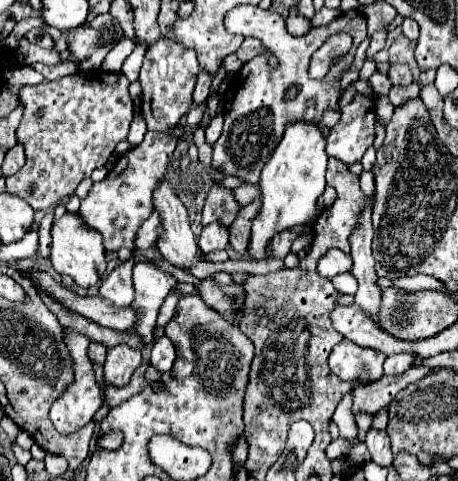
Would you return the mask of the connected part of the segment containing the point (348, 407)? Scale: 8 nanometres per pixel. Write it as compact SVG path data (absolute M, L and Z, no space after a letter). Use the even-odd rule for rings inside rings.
M358 382L354 384L352 390L342 398L332 417L338 426L340 436L350 442L354 442L358 434L357 425L352 413L353 390L361 385Z

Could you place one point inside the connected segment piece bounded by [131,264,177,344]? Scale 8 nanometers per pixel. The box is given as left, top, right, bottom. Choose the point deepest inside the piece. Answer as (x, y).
(152, 285)

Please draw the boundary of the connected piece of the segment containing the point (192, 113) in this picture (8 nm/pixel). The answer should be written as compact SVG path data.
M206 103L198 105L190 109L187 113L186 127L194 129L195 125L199 125L207 110Z

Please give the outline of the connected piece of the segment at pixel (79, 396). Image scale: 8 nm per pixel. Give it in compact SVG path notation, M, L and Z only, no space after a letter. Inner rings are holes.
M67 330L65 344L67 344L69 354L71 354L71 360L73 360L73 382L71 382L71 384L63 390L63 394L53 402L53 406L51 406L51 422L53 422L53 426L55 426L61 434L71 434L71 432L77 432L79 428L83 428L83 426L93 418L93 414L103 406L103 392L101 392L99 386L97 386L95 372L93 372L93 364L91 364L91 360L87 358L89 338L77 334L77 332L73 332L73 330Z

